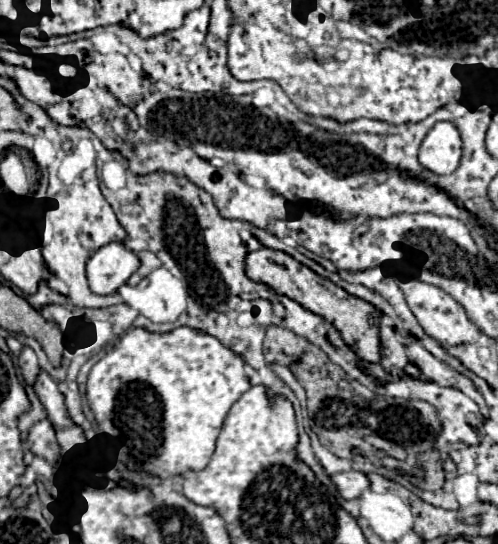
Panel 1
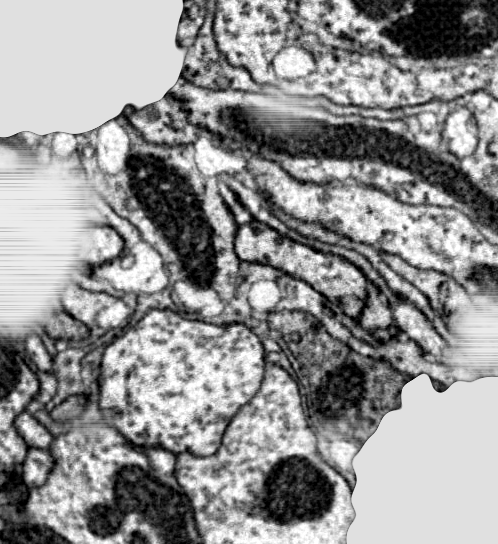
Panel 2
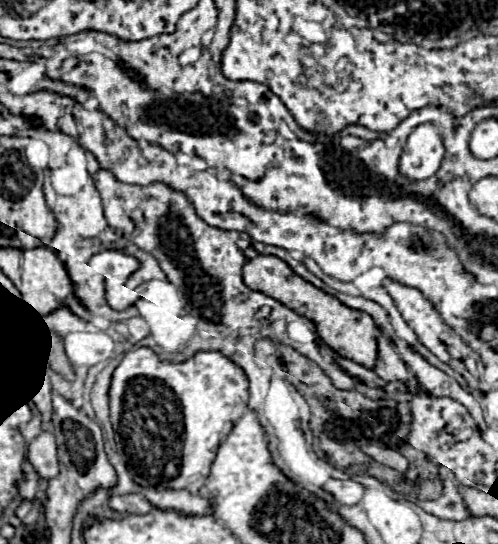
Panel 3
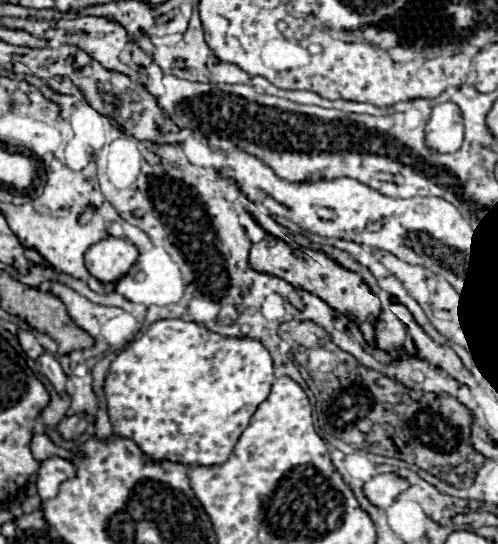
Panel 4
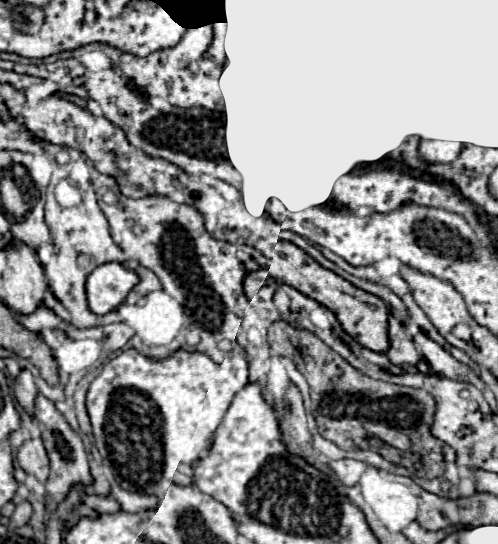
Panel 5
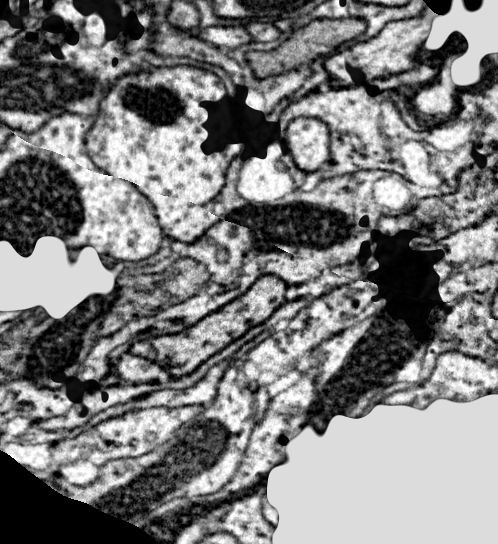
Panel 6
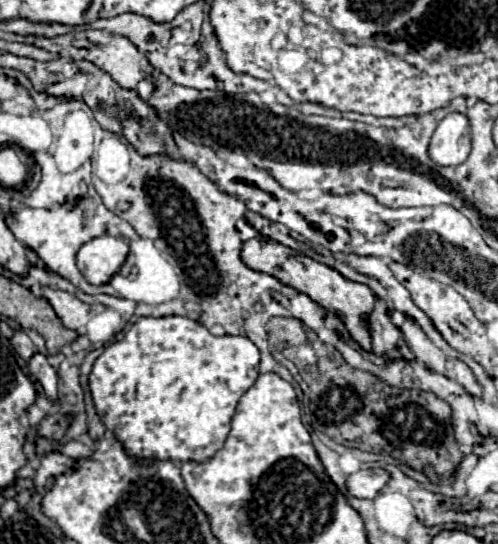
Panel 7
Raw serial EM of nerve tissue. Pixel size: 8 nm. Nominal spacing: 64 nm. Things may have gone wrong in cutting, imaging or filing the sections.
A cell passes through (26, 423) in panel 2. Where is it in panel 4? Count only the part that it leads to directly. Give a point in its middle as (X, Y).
(43, 446)

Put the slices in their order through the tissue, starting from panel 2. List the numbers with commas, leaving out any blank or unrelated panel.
2, 4, 7, 6, 1, 5, 3

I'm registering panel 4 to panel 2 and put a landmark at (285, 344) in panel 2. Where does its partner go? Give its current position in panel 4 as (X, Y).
(296, 352)

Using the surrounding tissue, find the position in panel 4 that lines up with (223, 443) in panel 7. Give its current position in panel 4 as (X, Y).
(234, 451)

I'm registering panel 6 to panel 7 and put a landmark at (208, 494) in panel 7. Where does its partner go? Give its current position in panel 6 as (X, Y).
(56, 131)

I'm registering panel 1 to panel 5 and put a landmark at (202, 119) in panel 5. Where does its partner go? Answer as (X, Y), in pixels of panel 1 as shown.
(207, 105)

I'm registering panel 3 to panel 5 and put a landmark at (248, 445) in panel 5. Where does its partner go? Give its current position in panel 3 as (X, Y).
(252, 464)

